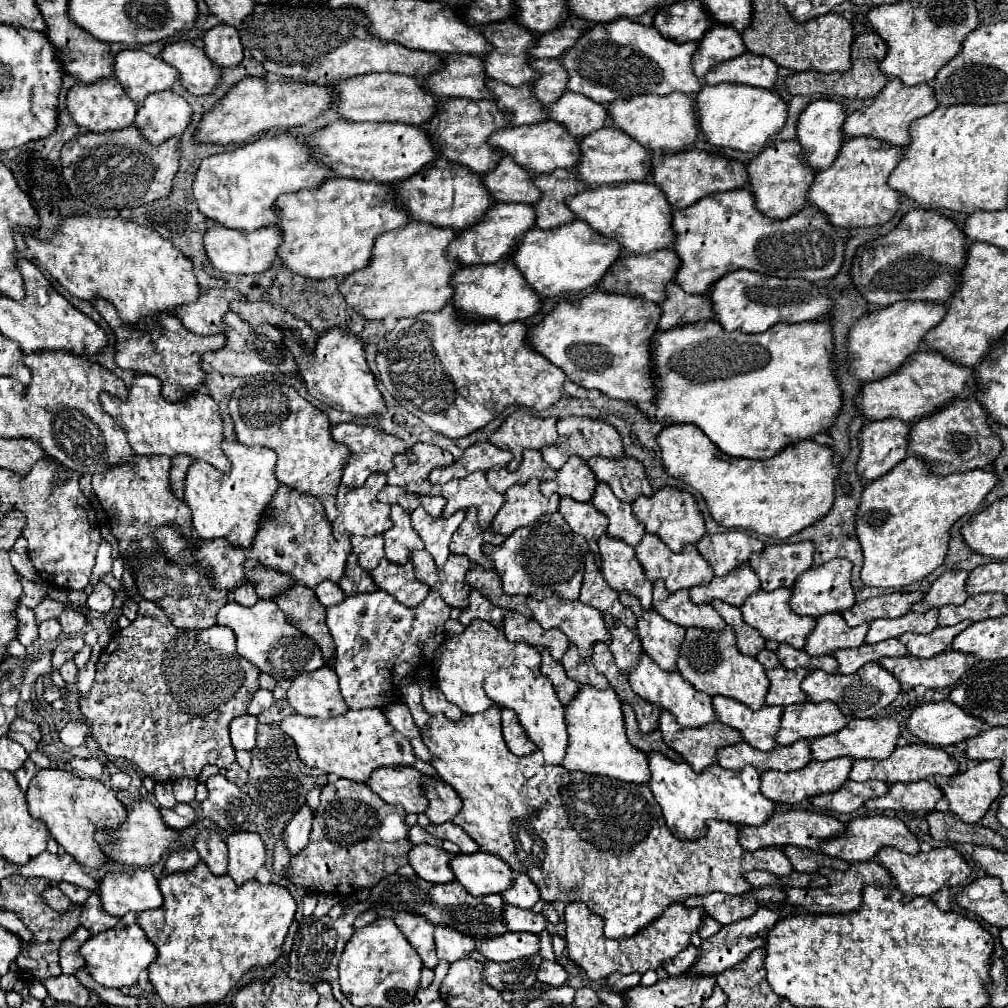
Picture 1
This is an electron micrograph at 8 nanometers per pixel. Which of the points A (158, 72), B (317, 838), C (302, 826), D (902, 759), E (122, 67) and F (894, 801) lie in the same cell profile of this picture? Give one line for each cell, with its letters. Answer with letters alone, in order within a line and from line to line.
A E
B
C
D
F

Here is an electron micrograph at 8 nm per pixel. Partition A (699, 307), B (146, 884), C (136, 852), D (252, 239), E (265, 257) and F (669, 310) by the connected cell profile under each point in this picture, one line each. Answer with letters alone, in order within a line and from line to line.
A F
B
C
D E

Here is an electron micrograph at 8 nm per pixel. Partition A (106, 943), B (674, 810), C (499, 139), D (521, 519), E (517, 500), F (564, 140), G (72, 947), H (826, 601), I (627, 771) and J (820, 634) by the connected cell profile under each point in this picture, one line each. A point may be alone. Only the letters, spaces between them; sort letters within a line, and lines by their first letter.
A
B
C F
D E
G
H
I
J

